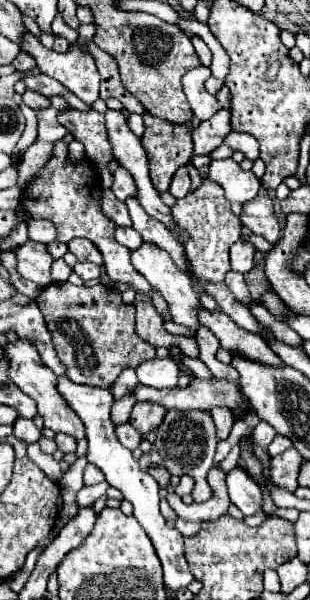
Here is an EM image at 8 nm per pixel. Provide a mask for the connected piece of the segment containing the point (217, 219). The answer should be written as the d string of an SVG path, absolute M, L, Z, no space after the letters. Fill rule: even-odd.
M203 180L203 186L185 198L177 200L177 204L171 208L173 220L189 232L189 238L177 236L177 240L185 246L185 254L191 266L191 272L197 280L193 282L193 288L197 292L203 292L203 282L219 282L225 278L225 274L231 270L229 266L229 248L233 242L241 238L241 224L239 218L231 212L229 202L223 196L223 188L213 184L211 180Z

